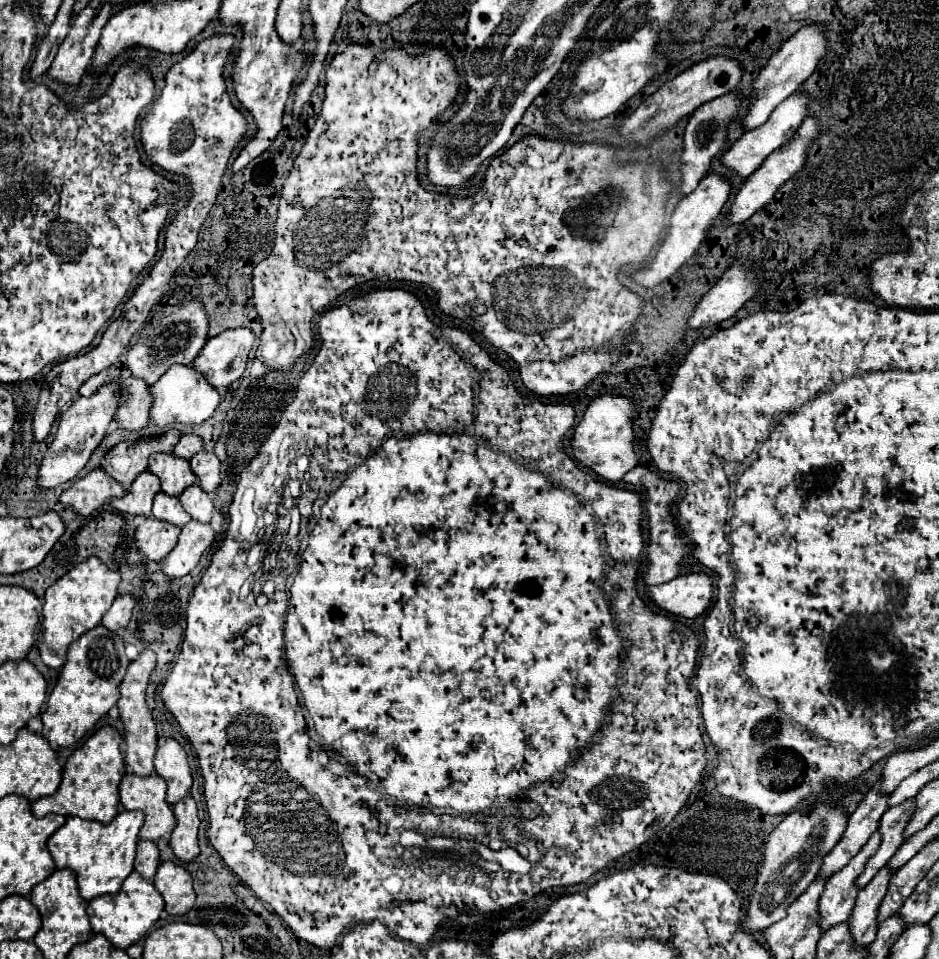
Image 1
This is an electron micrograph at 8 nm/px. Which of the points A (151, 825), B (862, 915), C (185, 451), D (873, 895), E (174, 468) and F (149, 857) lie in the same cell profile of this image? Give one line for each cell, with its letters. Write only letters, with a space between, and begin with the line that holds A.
A
B D
C
E
F

